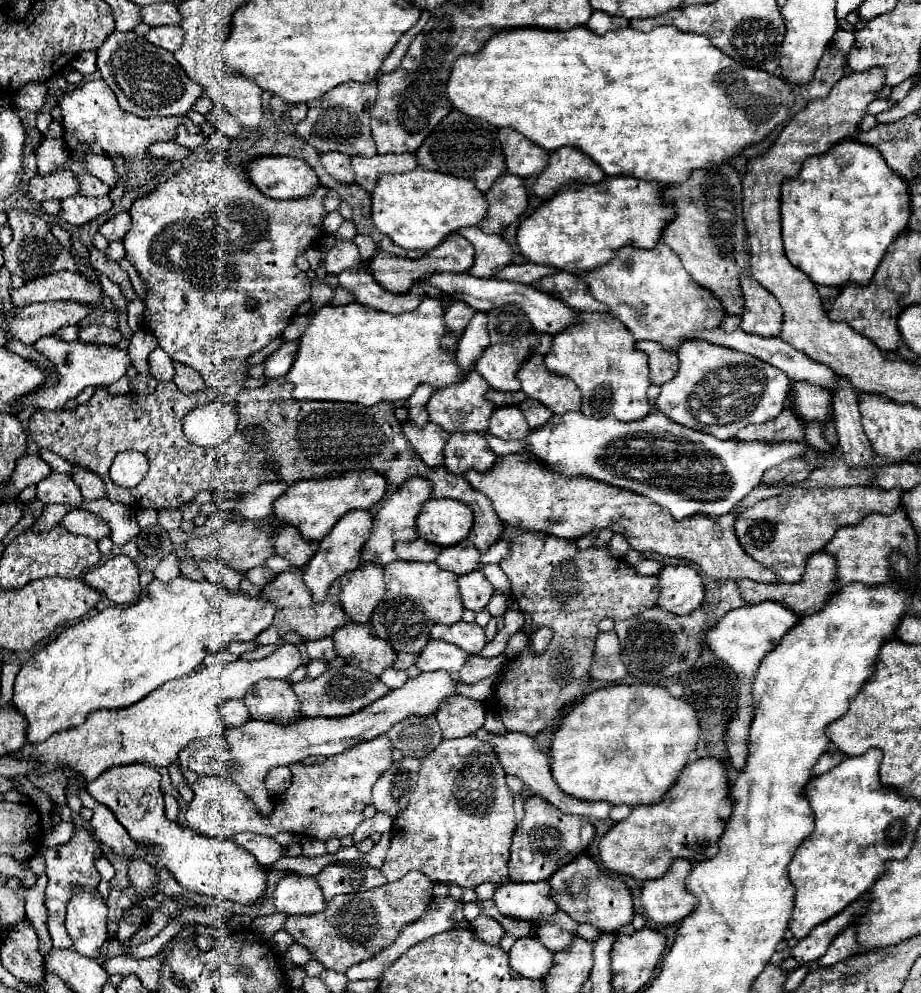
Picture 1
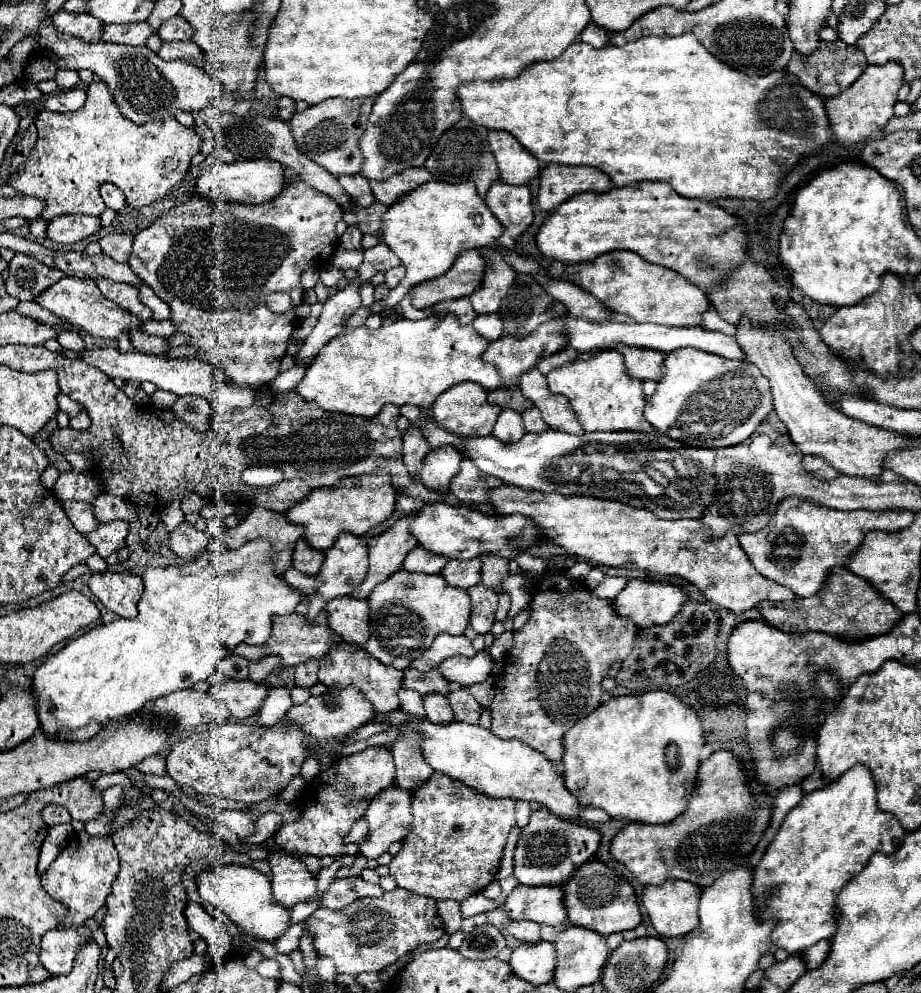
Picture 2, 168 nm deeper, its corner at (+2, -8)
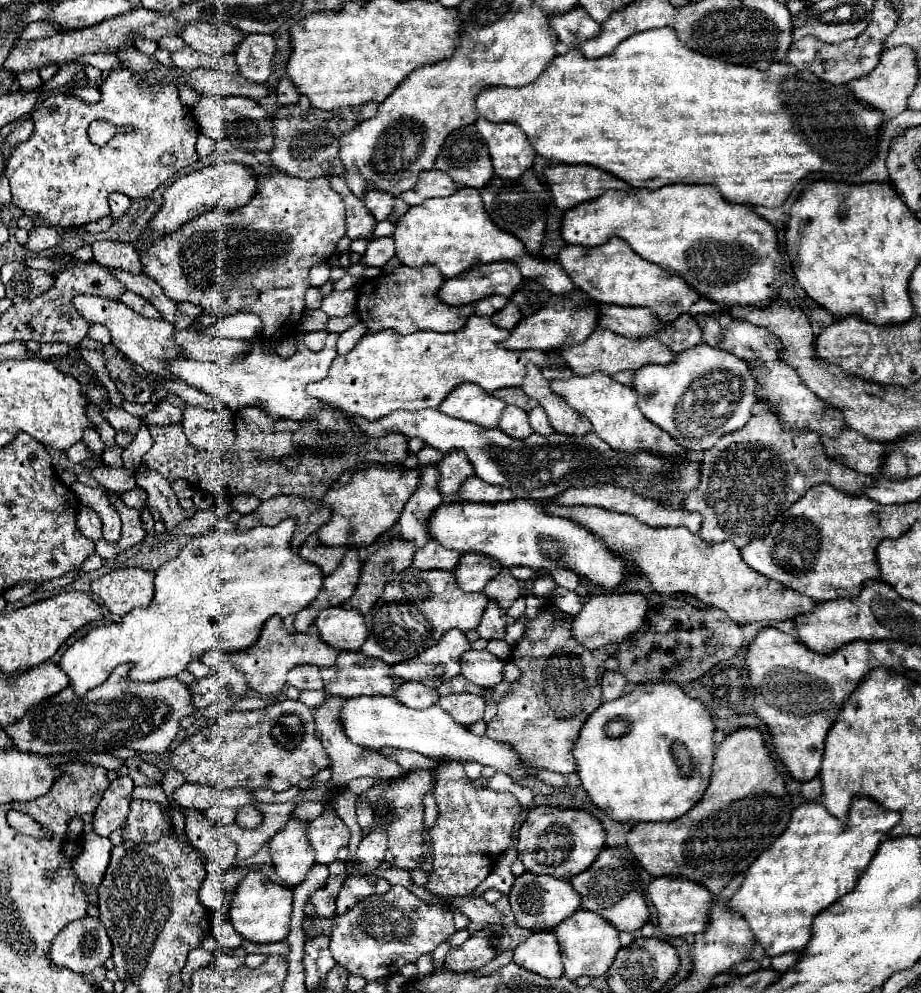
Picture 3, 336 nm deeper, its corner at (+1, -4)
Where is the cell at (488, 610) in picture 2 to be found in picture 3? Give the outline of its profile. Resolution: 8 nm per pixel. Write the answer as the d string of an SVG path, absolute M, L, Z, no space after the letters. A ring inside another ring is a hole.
M489 600L481 622L477 626L477 632L481 638L491 640L491 638L505 638L505 612L499 608L495 600Z

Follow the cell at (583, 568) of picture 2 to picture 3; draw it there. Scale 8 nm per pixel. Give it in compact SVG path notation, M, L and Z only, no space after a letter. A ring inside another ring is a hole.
M555 568L555 570L551 570L551 576L557 582L557 586L567 588L567 590L575 590L579 584L579 576L569 568Z

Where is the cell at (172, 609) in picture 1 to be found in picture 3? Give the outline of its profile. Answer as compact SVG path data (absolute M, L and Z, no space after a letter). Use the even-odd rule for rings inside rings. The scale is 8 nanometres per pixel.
M283 520L277 526L257 526L245 534L221 534L209 532L203 538L193 538L175 560L161 564L155 570L155 596L147 608L131 610L117 624L105 624L89 630L81 640L73 642L59 660L59 668L67 674L69 686L77 696L103 684L119 664L131 664L129 678L133 682L157 682L173 678L187 670L187 666L211 648L223 648L223 652L243 650L251 646L267 618L297 614L309 606L319 590L323 576L315 564L301 560L291 552L291 536L295 520Z

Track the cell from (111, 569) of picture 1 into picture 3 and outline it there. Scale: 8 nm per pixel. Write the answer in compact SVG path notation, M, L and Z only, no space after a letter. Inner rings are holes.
M121 568L91 584L91 590L117 616L133 608L147 608L153 598L153 572L143 568Z

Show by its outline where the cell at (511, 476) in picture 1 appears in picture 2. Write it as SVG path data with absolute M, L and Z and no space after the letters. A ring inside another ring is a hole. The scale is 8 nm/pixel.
M500 486L490 490L490 500L498 514L522 514L536 522L544 538L566 548L568 554L590 560L606 568L638 568L658 576L680 576L694 584L708 602L722 606L734 614L758 608L762 602L796 600L798 596L770 578L764 578L750 566L744 550L734 534L710 540L706 528L698 520L660 520L654 514L590 496L562 496L524 492L516 486Z

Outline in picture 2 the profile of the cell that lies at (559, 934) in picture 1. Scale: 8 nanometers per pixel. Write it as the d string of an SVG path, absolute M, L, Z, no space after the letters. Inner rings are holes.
M510 920L506 930L522 942L540 942L540 924L530 920Z

